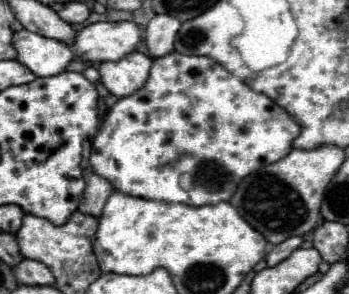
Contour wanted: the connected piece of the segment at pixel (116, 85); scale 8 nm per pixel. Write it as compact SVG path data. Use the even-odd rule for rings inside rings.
M134 51L122 57L120 61L100 63L98 71L102 83L112 95L126 97L138 91L146 83L150 67L152 67L152 59L140 51Z

